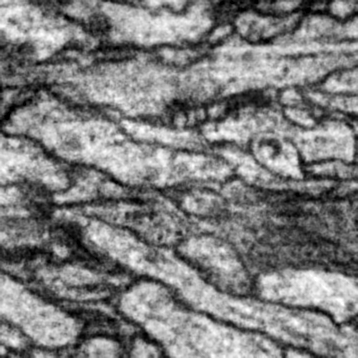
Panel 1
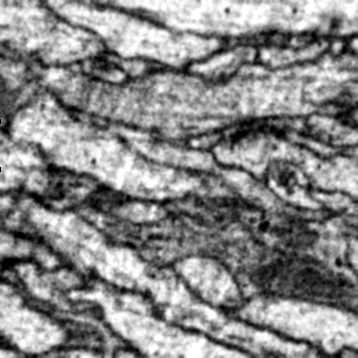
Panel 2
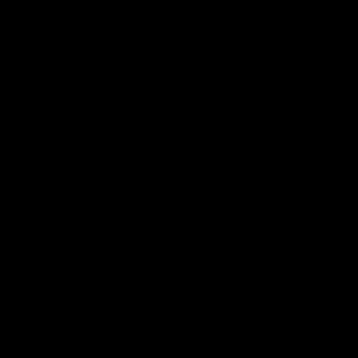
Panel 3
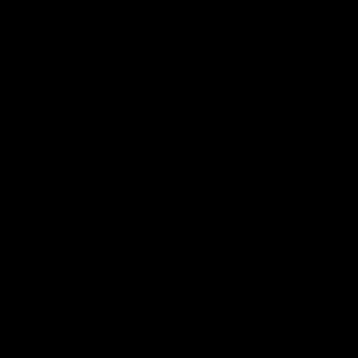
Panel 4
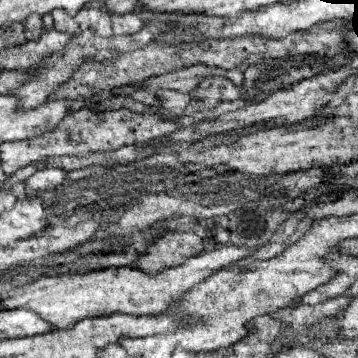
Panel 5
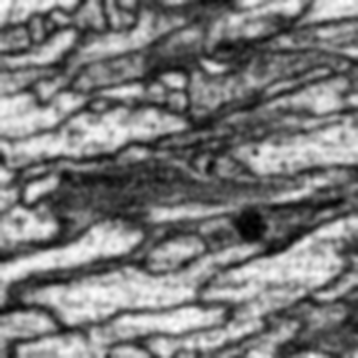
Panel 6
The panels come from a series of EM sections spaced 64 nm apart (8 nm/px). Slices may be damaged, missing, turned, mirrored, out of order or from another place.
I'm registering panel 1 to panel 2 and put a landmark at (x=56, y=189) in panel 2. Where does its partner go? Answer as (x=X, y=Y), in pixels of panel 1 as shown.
(x=48, y=182)

